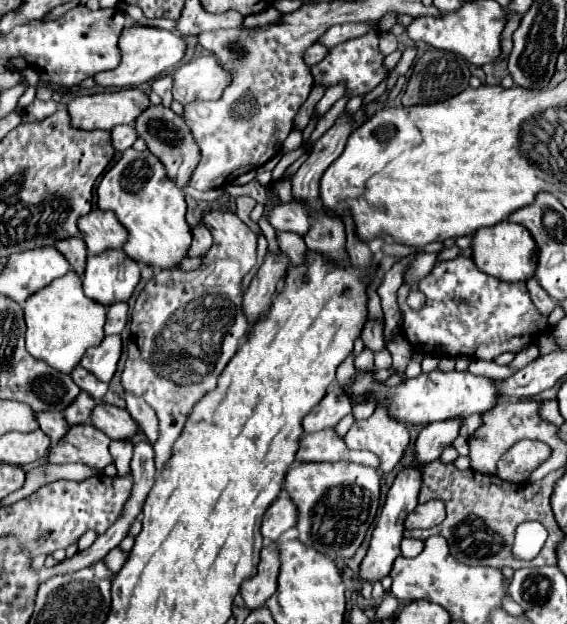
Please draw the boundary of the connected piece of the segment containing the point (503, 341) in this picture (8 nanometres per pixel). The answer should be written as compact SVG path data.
M457 257L451 261L443 261L433 267L433 271L419 283L419 291L425 295L425 307L421 311L413 311L407 305L409 285L401 285L397 291L399 307L403 311L403 335L413 345L413 349L419 349L423 353L437 353L437 355L465 355L469 359L483 359L491 361L501 353L519 353L523 347L537 341L541 333L549 329L547 317L537 311L533 301L529 299L525 283L507 283L497 277L481 273L471 257Z

